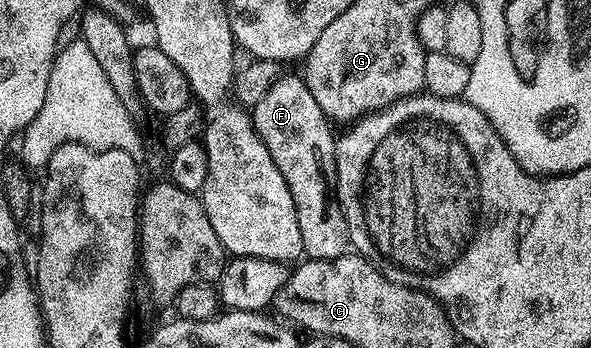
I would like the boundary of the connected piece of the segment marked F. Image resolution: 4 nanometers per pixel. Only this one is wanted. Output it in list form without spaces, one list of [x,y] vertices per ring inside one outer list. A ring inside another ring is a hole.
[[[281,77],[272,86],[258,104],[251,107],[252,123],[254,124],[262,144],[270,152],[274,164],[278,164],[278,172],[282,172],[282,180],[286,180],[286,188],[290,188],[290,196],[294,196],[294,212],[298,216],[298,228],[302,232],[302,248],[309,259],[330,260],[341,258],[349,253],[348,225],[346,216],[336,198],[336,140],[337,135],[332,134],[333,123],[328,115],[322,112],[318,100],[304,83],[303,77]]]

